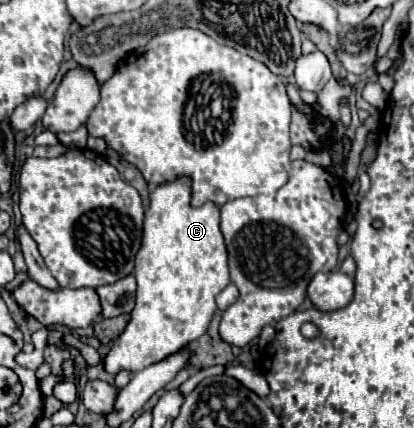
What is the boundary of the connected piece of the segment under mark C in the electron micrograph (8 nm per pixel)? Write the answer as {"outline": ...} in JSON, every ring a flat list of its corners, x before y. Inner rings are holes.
{"outline":[[176,179,172,183,164,183,160,187,154,187,154,191,150,193,150,209,144,219,142,247,136,255,134,277,138,281,136,307,130,313,126,329,120,333,120,337,114,341,112,349,102,361,104,369,114,375,120,371,136,373,198,341,206,333,212,315,216,311,214,297,230,283,226,245,220,235,220,211,214,203,204,203,198,209,190,207,188,179]]}

